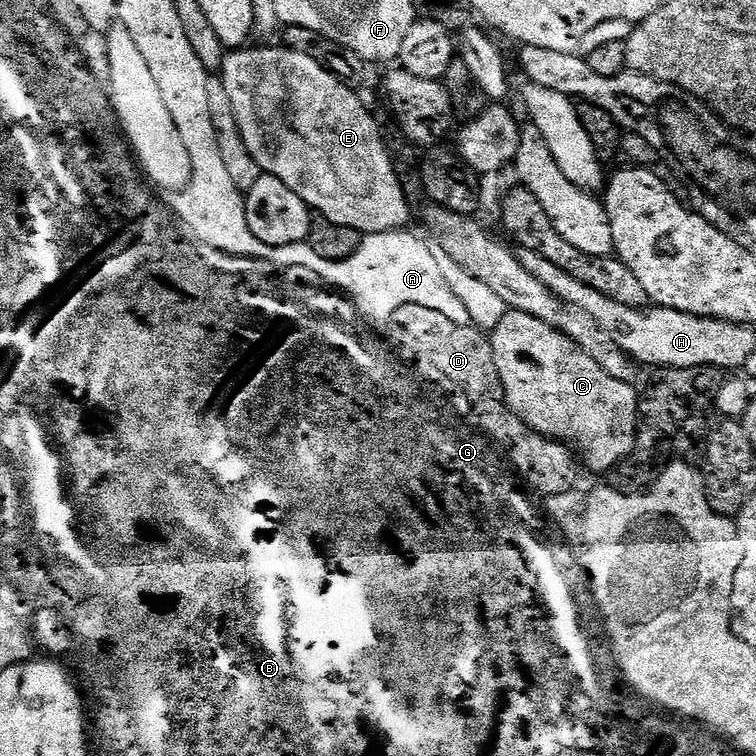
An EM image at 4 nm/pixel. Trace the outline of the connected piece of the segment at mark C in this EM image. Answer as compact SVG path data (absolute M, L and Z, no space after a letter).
M505 311L490 339L504 402L528 428L568 445L589 473L607 473L629 455L628 451L633 451L640 402L637 389L629 381L610 378L610 374L606 374L606 370L602 370L602 366L587 356L578 344L566 338L566 334L525 312Z

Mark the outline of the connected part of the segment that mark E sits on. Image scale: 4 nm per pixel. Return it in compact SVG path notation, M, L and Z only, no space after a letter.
M245 46L239 50L229 51L220 67L220 77L226 96L230 99L230 106L234 118L238 122L238 130L242 134L242 142L246 142L246 150L254 158L257 169L261 173L278 178L307 202L313 213L324 215L323 219L329 224L337 224L343 228L352 228L361 234L374 232L394 232L405 227L408 220L408 200L404 197L404 188L400 185L400 180L396 177L396 168L392 165L392 160L388 157L388 152L384 149L384 136L382 131L375 124L369 105L364 105L354 93L349 85L332 72L327 72L322 65L314 58L306 58L306 54L298 54L292 48L277 46L277 48L252 48Z

